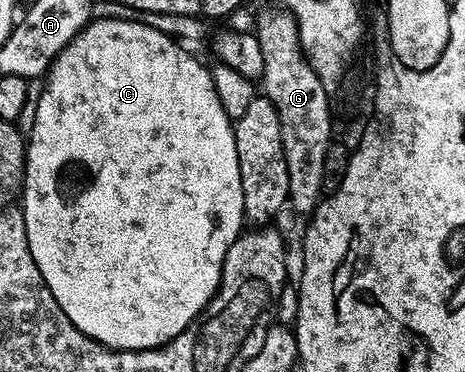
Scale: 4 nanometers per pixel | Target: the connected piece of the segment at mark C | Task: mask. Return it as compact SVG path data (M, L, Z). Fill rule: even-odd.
M108 17L103 20L92 19L83 31L80 31L62 50L54 63L46 72L43 86L43 93L40 94L39 106L35 114L34 128L28 133L29 143L26 146L26 177L22 183L22 195L20 197L20 207L24 214L24 226L28 230L28 246L36 266L46 283L46 289L56 298L60 310L68 314L68 322L76 326L84 334L88 334L96 342L103 344L105 348L114 348L117 352L135 352L136 350L148 350L149 348L159 348L172 338L179 336L188 325L206 308L206 303L214 297L214 291L218 288L218 283L222 277L222 263L224 254L228 254L228 246L236 242L236 238L244 231L244 186L240 182L240 158L236 154L236 138L234 137L234 125L230 115L224 110L220 102L220 94L214 85L214 74L209 67L205 68L192 53L189 47L183 46L177 39L160 30L153 29L152 26L139 24L133 19L121 20L118 17Z

